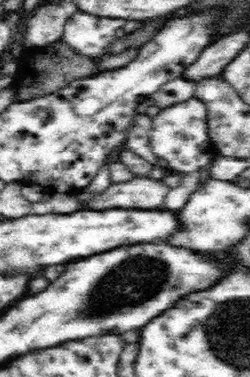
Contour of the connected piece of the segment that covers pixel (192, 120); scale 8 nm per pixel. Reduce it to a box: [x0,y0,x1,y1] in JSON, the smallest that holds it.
[148,97,211,172]

